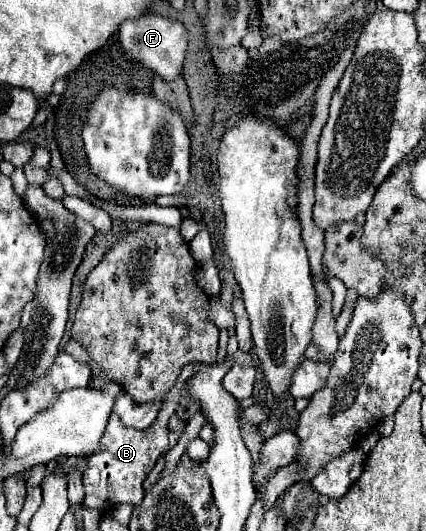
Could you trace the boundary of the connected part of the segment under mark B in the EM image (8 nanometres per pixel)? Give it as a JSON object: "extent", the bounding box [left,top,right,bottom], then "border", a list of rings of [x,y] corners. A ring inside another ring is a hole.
{"extent":[83,363,205,511],"border":[[[190,363],[182,369],[176,384],[170,390],[169,397],[165,399],[167,405],[163,405],[163,409],[159,411],[157,425],[153,427],[151,433],[141,433],[141,431],[135,431],[131,427],[123,427],[119,423],[119,419],[115,419],[115,415],[109,417],[109,423],[107,423],[105,433],[103,433],[103,439],[99,443],[99,451],[93,453],[87,459],[87,467],[83,471],[83,487],[85,487],[83,505],[85,507],[107,511],[109,507],[119,505],[119,503],[139,505],[143,501],[143,481],[145,481],[147,473],[153,469],[155,461],[167,451],[167,431],[169,431],[167,429],[167,421],[169,421],[171,413],[179,405],[177,400],[179,400],[183,390],[186,388],[188,378],[202,366],[205,365]]]}

